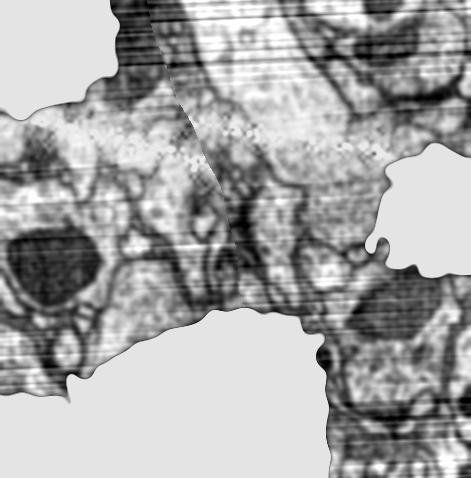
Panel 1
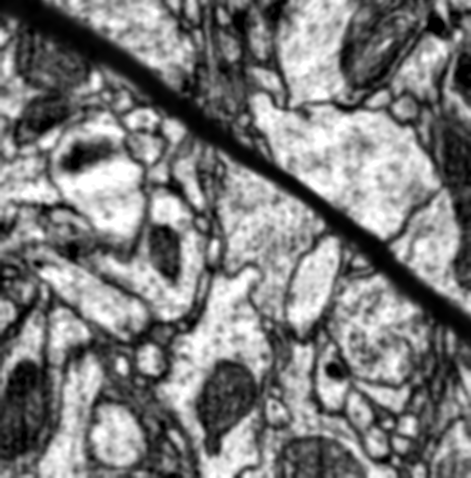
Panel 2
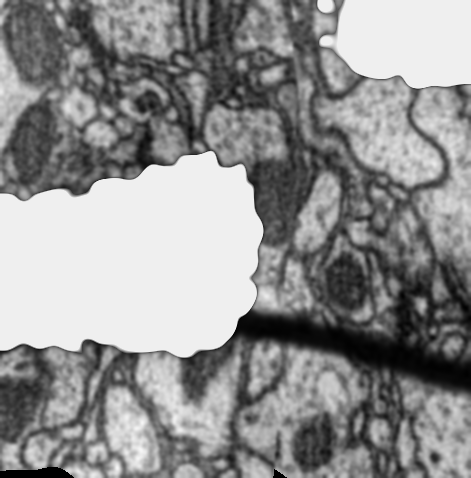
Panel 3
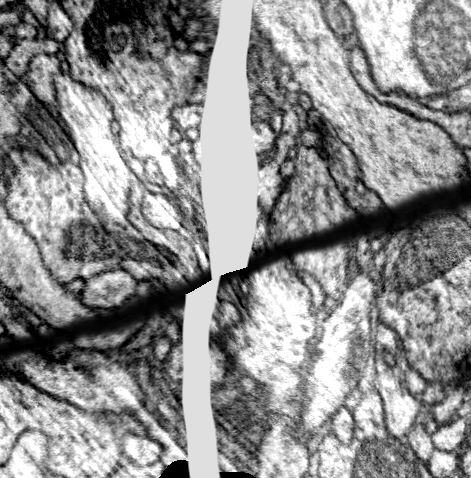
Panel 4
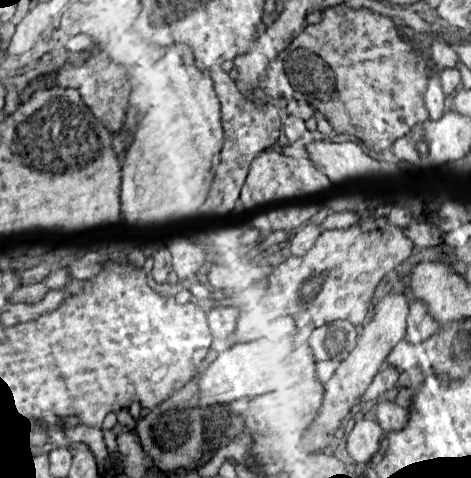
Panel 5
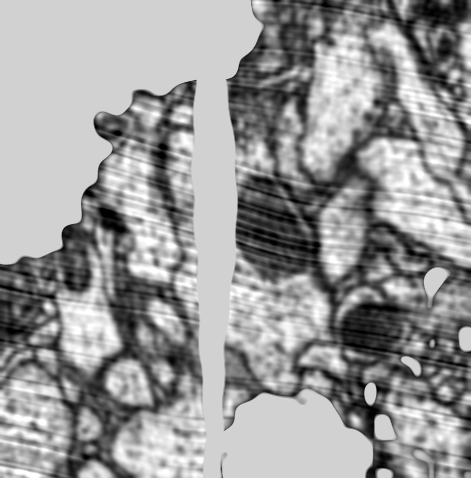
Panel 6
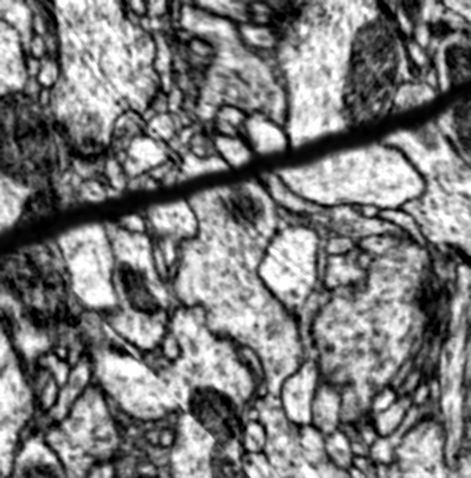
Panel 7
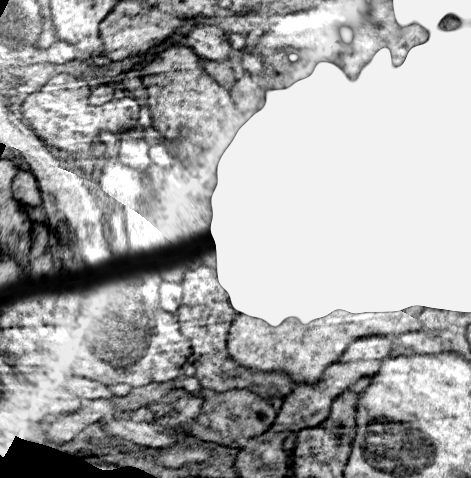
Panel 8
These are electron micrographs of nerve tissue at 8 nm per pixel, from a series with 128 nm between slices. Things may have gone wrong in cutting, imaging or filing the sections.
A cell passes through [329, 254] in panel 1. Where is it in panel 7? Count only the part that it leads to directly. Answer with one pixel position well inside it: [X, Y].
[339, 245]

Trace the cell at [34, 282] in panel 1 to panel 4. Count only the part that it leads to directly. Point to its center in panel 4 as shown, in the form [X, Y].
[54, 203]

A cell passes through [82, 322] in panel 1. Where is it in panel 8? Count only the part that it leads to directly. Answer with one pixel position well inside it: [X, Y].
[224, 75]

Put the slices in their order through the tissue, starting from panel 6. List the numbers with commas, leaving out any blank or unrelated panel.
6, 3, 7, 2, 5, 4, 8, 1

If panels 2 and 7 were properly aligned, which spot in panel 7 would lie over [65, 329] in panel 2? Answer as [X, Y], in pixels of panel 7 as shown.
[84, 416]

